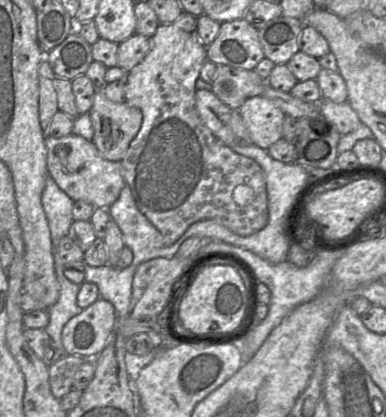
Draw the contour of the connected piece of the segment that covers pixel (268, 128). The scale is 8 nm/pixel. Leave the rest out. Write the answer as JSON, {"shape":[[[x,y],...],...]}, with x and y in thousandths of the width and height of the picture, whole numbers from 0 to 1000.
{"shape":[[[689,233],[645,235],[617,264],[658,348],[694,360],[731,331],[741,276]]]}

